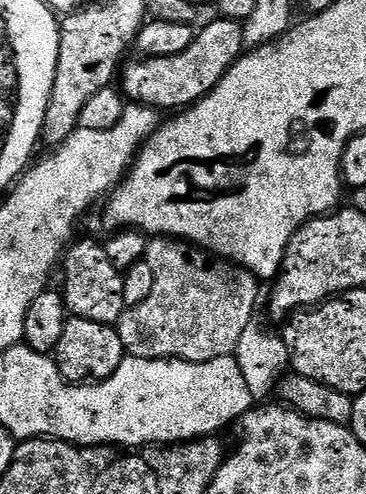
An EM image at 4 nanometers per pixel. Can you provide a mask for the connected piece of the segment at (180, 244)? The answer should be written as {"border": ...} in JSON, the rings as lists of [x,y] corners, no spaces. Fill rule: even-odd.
{"border":[[[171,237],[153,238],[146,260],[154,271],[153,292],[137,307],[127,308],[118,324],[127,354],[133,359],[185,359],[191,363],[232,355],[242,333],[254,322],[261,280],[229,259]]]}

